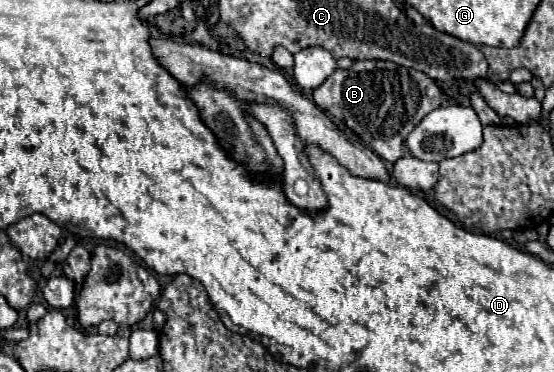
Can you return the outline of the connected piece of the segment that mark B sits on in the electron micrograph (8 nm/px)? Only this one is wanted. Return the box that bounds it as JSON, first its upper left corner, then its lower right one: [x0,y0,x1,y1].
[313,60,441,162]

